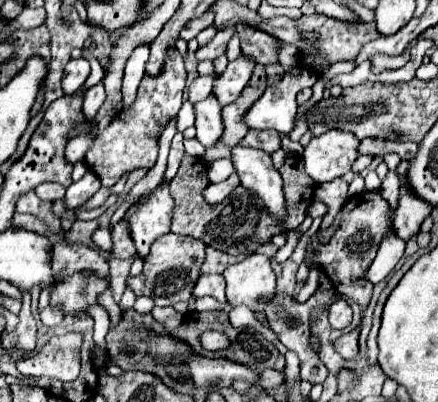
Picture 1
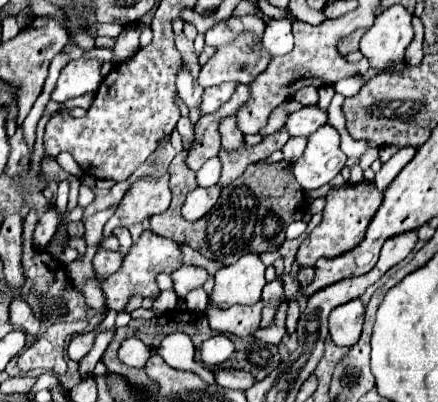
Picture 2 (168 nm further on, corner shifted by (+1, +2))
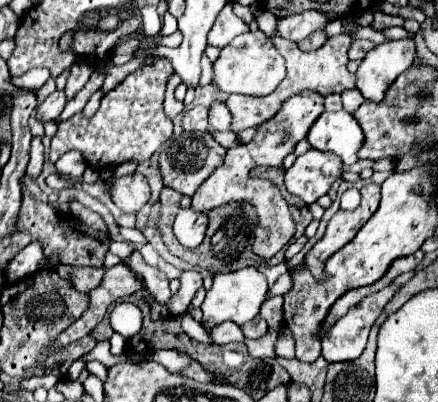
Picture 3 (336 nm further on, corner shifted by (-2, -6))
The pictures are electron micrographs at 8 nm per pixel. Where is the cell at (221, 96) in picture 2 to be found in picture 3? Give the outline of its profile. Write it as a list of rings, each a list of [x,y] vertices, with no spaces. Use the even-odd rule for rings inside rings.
[[[195,106],[185,110],[181,118],[181,128],[185,132],[205,132],[207,130],[207,108],[205,106]]]

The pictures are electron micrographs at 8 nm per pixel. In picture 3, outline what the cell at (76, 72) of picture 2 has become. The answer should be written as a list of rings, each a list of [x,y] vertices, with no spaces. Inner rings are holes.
[[[57,90],[57,92],[53,92],[51,96],[47,96],[45,102],[41,102],[41,104],[37,106],[35,116],[37,116],[37,120],[41,120],[41,122],[51,122],[51,120],[55,120],[55,118],[61,114],[61,110],[65,108],[65,104],[67,104],[65,92]]]

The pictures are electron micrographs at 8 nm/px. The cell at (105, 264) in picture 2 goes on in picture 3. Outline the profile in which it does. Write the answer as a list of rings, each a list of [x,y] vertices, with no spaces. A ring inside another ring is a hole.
[[[71,268],[69,270],[69,282],[75,286],[77,292],[91,292],[91,288],[99,286],[99,280],[103,278],[105,268]]]

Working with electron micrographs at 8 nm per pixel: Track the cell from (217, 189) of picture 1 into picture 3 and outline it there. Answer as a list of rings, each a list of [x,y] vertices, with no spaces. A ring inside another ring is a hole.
[[[183,208],[183,210],[179,210],[179,214],[175,218],[173,234],[181,246],[197,248],[205,238],[205,228],[207,228],[207,216],[205,214],[195,212],[191,208]]]

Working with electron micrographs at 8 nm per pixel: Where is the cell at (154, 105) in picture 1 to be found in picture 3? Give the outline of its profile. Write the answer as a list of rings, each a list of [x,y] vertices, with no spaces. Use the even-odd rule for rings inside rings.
[[[157,58],[153,66],[145,66],[129,74],[115,90],[103,96],[99,110],[91,118],[79,112],[59,124],[59,130],[51,140],[49,160],[57,162],[57,158],[69,150],[81,152],[87,164],[95,170],[119,166],[129,160],[149,160],[171,138],[173,132],[173,122],[163,112],[163,94],[171,74],[173,68],[167,58]]]

